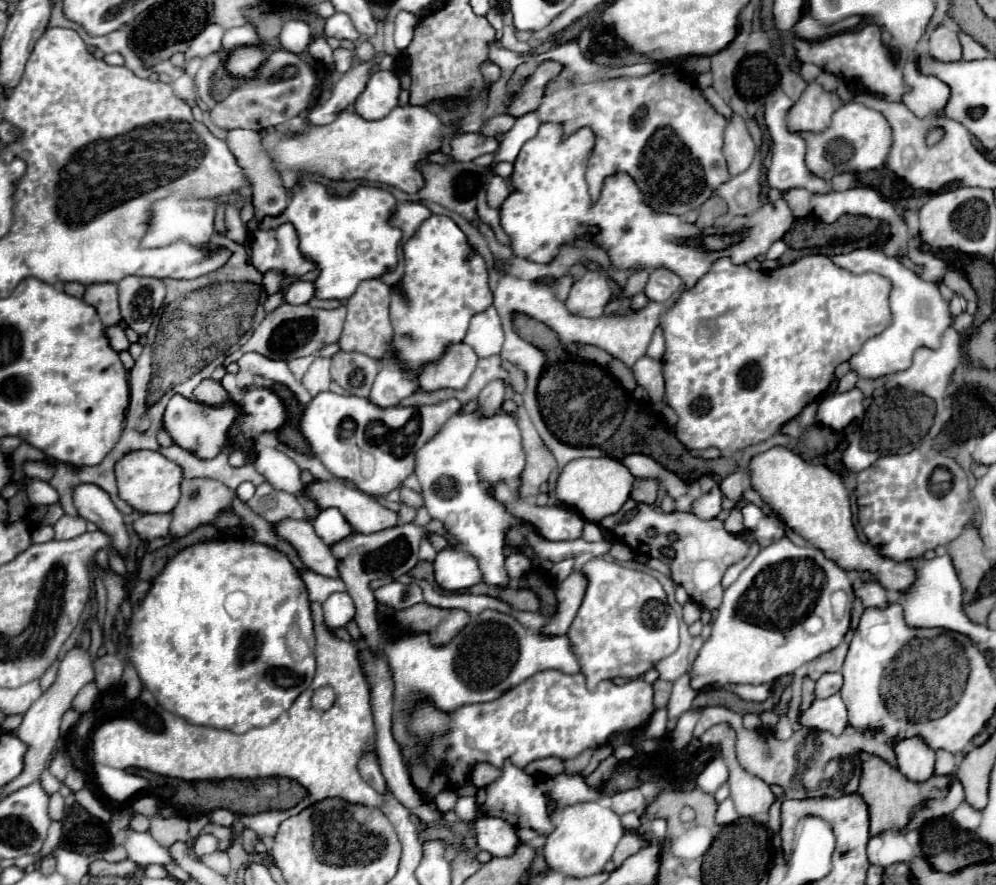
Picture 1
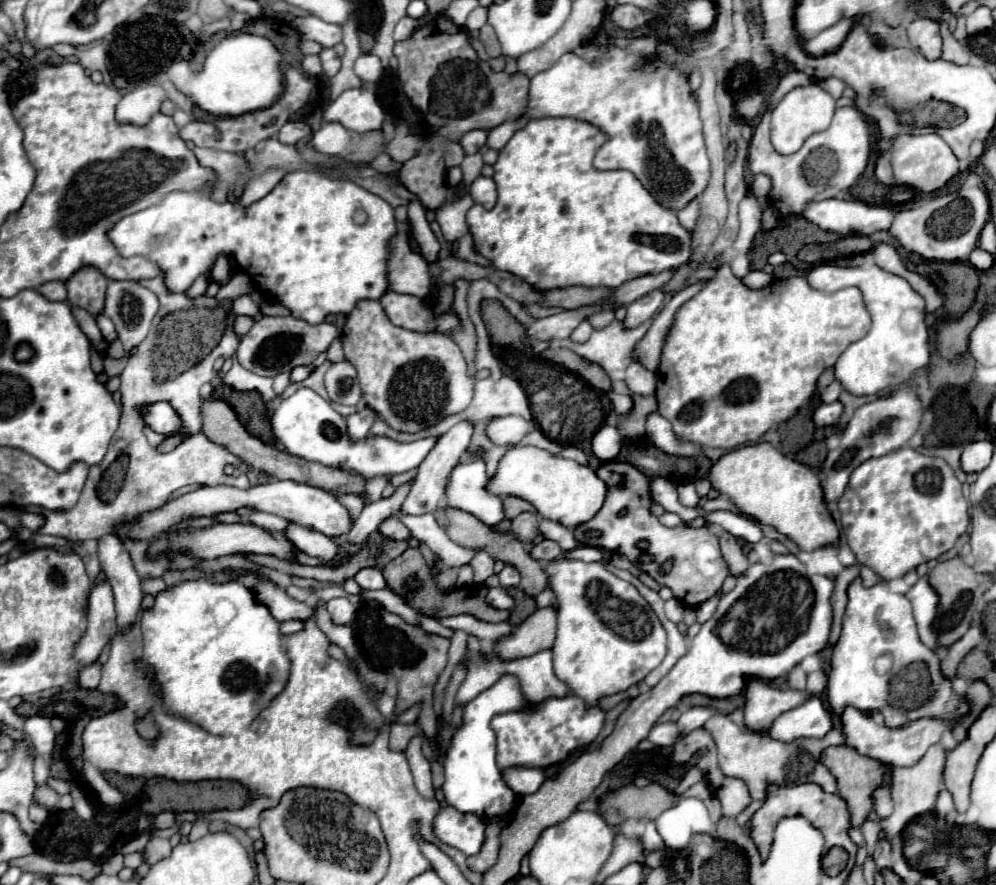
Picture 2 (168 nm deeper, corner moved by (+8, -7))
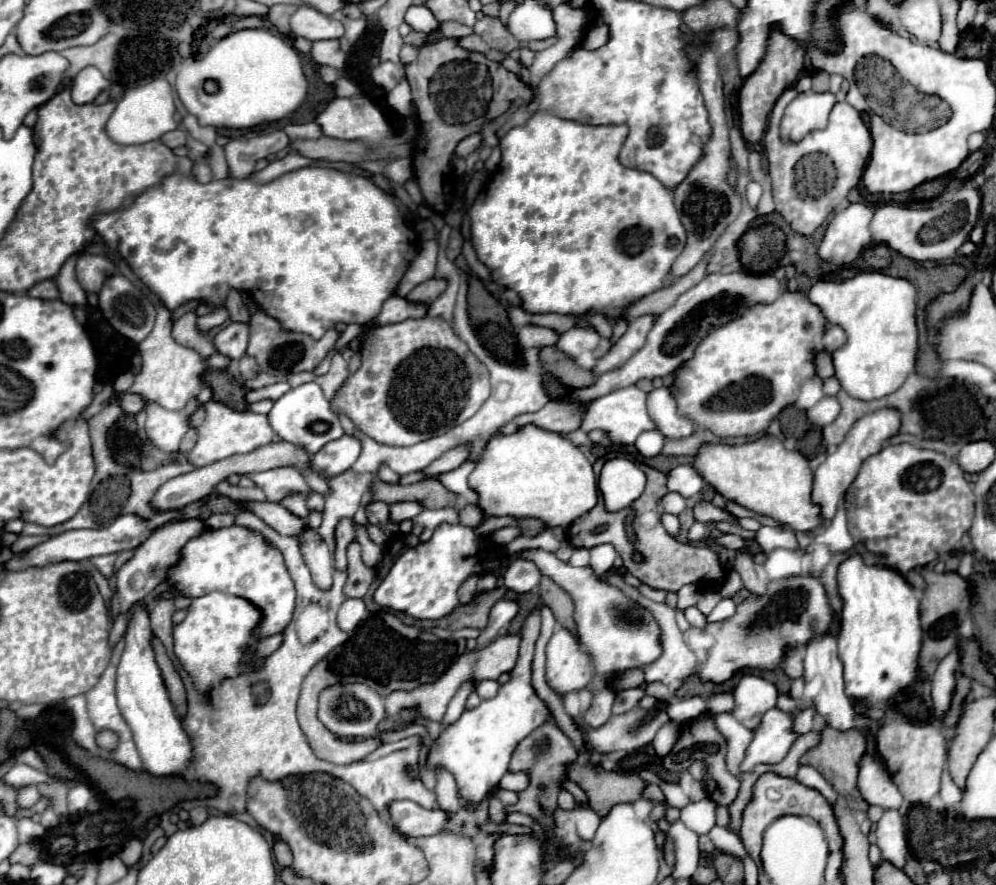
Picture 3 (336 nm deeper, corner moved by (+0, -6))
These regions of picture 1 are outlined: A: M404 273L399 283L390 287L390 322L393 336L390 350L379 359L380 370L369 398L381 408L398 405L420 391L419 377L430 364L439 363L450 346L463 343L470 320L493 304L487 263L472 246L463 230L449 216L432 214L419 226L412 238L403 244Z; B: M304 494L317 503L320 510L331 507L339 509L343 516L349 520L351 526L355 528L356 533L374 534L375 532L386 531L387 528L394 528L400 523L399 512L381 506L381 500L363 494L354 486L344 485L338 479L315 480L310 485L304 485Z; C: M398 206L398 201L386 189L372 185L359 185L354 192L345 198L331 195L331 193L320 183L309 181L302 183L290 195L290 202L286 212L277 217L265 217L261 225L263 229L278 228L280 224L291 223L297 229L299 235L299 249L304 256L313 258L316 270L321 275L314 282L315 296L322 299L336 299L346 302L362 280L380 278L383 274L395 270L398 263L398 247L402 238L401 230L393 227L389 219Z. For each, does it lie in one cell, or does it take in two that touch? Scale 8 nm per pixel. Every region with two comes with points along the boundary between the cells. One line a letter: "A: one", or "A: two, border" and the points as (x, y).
A: one
B: one
C: one

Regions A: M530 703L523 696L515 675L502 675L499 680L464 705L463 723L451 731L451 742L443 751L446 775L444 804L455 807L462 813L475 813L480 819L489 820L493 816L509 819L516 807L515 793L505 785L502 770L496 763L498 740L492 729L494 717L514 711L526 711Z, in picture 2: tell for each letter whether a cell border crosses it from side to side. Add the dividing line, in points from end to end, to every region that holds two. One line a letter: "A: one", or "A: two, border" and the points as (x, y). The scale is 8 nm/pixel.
A: one

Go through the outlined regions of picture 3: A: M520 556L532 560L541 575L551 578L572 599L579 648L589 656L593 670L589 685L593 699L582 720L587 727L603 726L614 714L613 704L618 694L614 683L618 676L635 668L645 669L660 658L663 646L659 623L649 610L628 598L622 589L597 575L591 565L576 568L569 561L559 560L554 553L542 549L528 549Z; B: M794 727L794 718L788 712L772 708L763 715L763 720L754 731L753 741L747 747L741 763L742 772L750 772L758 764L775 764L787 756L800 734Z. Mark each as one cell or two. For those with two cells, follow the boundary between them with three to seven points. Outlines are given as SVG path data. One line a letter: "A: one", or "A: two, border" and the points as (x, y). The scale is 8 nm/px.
A: one
B: one

